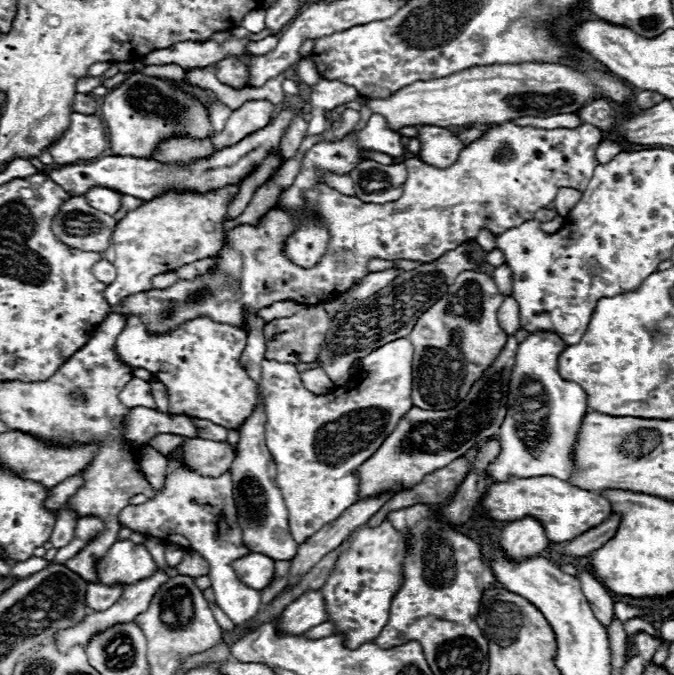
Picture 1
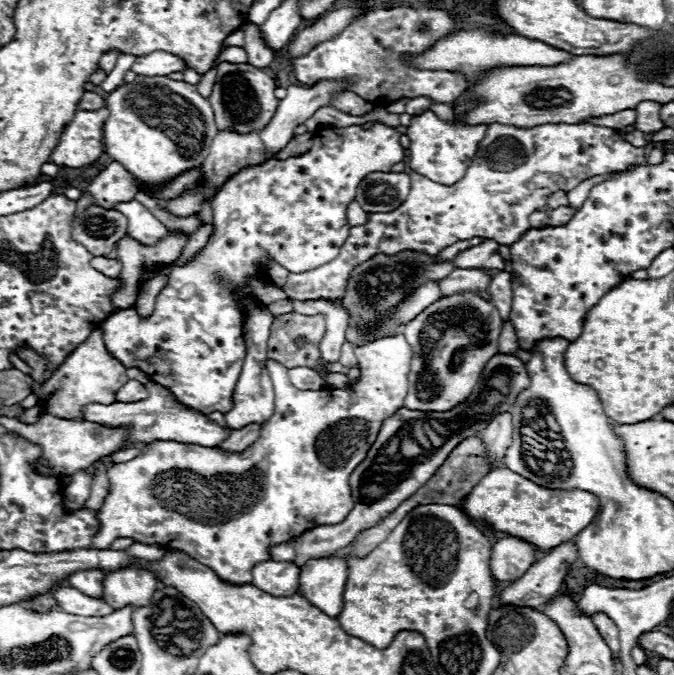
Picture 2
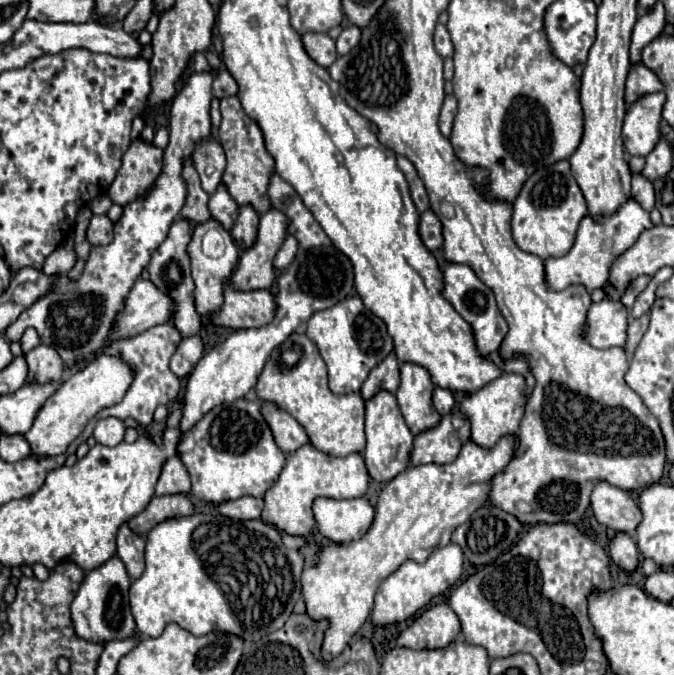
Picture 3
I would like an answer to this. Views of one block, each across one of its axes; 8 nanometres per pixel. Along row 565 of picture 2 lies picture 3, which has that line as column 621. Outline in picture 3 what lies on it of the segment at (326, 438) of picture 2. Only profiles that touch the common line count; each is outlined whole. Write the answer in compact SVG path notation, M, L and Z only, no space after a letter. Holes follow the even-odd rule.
M634 198L626 200L614 214L602 216L602 218L594 218L594 216L586 214L580 222L572 250L562 258L544 260L548 290L564 290L572 284L582 284L588 292L602 288L610 278L612 262L618 256L622 256L628 248L632 248L632 244L640 238L640 234L646 228L652 228L650 214Z

